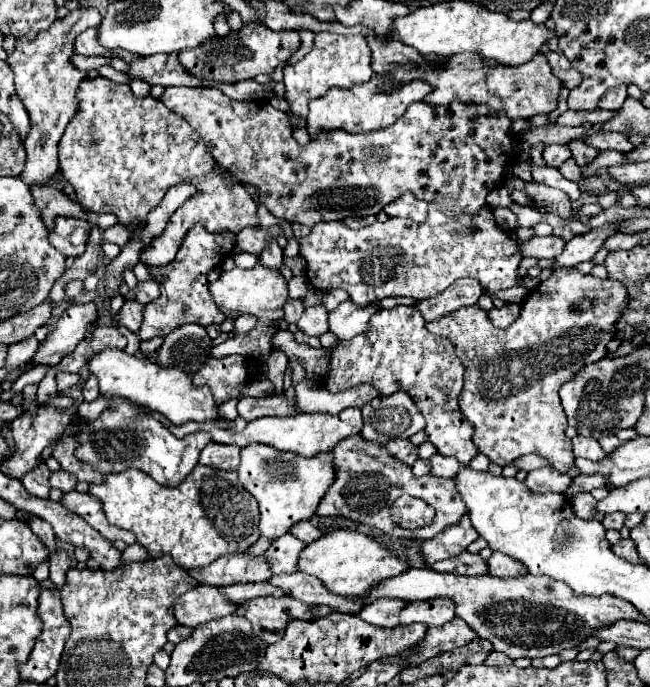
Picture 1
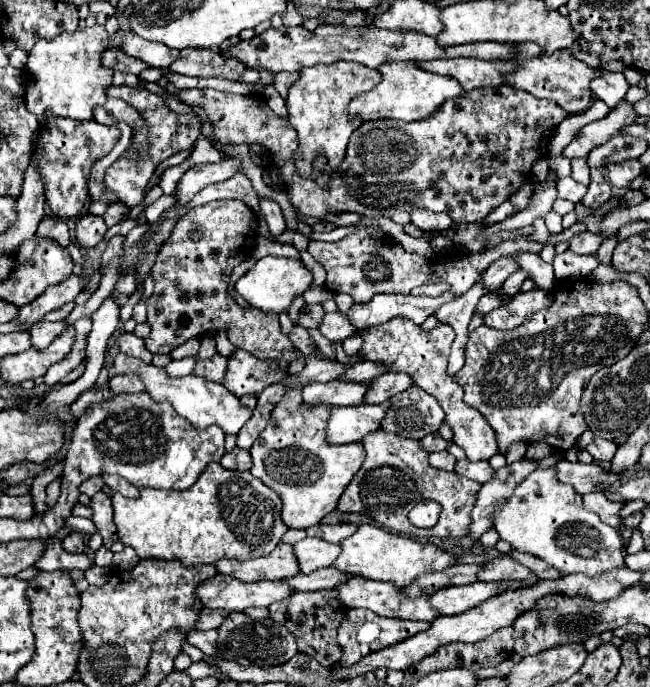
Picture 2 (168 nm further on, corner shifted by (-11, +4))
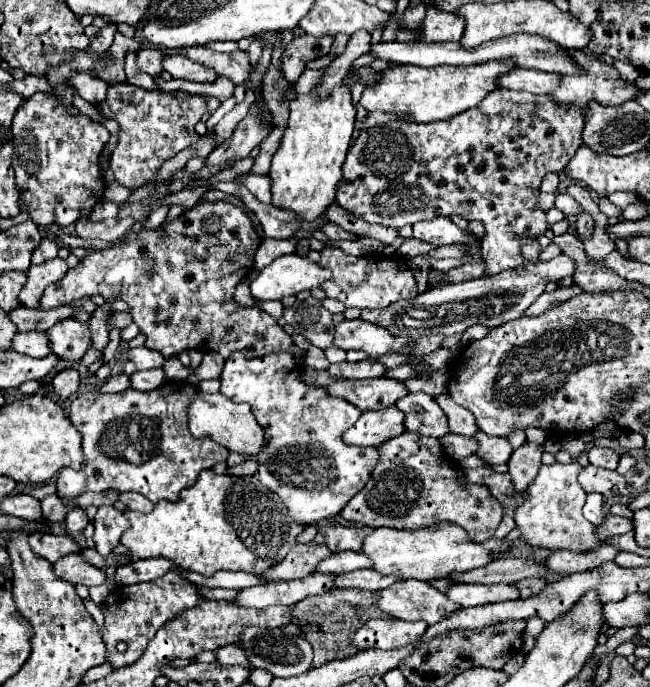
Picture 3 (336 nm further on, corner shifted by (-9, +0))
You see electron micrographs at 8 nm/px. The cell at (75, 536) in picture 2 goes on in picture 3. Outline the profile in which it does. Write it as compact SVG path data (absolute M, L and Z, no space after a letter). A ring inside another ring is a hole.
M74 508L72 512L68 512L64 524L66 524L66 534L72 536L72 538L76 538L88 526L88 518L86 518L86 514L84 514L82 508Z

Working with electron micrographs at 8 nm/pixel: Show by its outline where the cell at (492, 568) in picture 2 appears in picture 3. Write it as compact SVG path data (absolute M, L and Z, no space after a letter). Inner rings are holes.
M526 578L522 582L516 582L514 586L518 588L518 592L520 592L522 598L528 598L532 594L538 594L546 586L546 580L542 580L542 578Z

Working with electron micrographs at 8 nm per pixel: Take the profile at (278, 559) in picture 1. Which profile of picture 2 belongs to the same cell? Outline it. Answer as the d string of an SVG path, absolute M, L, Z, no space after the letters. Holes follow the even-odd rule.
M304 538L294 544L296 558L300 562L302 574L310 574L318 568L332 566L334 560L340 556L342 546L340 544L330 544L320 538Z

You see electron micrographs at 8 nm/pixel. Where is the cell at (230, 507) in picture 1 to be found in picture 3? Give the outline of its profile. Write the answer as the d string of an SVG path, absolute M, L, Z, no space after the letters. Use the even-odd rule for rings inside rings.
M202 470L196 484L182 490L176 502L160 500L148 514L124 512L130 520L130 528L122 534L120 542L132 552L134 558L168 558L176 566L212 576L218 570L244 570L260 574L266 568L280 562L296 544L296 536L302 532L302 524L296 524L280 500L280 496L262 486L254 476L230 476L216 474L214 470Z

